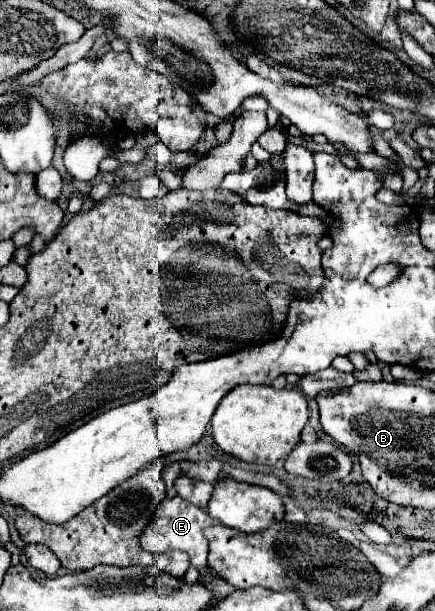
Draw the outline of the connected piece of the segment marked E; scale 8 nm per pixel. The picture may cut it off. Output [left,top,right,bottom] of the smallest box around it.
[141,496,219,570]

